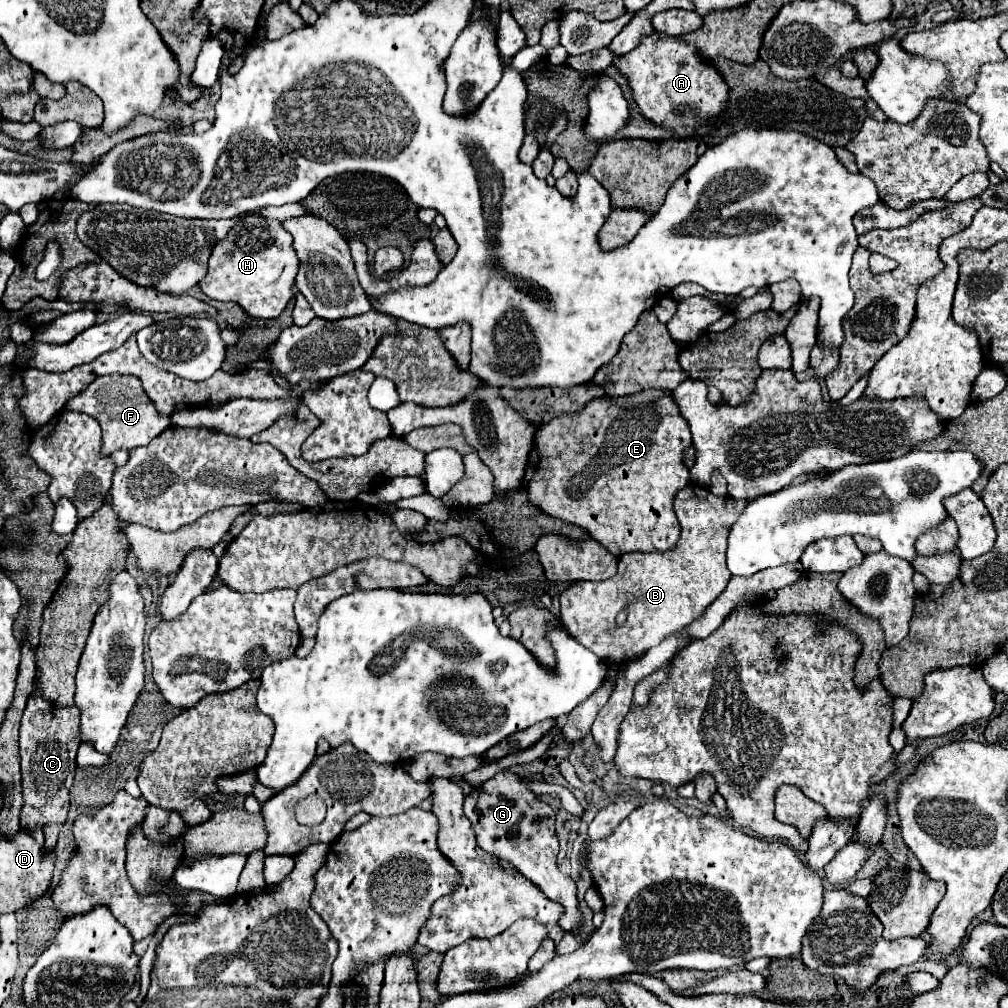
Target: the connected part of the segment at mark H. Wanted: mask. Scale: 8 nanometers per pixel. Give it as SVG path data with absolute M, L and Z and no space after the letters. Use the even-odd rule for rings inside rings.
M249 215L245 223L233 225L233 229L217 241L209 257L209 271L199 281L199 289L215 301L233 301L249 317L277 319L285 305L293 299L295 275L299 271L299 259L293 249L293 237L283 229L281 221L265 221L257 215Z

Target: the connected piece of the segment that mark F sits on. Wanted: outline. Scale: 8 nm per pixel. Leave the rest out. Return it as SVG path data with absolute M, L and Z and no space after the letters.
M103 375L97 377L81 395L73 397L65 409L83 411L95 415L103 429L103 453L111 455L115 449L127 449L147 445L153 437L163 433L171 425L171 417L159 413L155 403L147 397L141 381L133 375Z

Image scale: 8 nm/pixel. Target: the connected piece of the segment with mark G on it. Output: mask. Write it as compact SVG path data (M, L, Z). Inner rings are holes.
M501 771L487 783L473 789L465 799L465 815L477 831L477 843L483 851L509 861L521 871L535 887L539 887L547 899L563 907L559 927L569 933L583 925L585 917L579 909L575 881L557 869L559 841L555 835L555 813L547 803L541 803L529 785L511 771Z

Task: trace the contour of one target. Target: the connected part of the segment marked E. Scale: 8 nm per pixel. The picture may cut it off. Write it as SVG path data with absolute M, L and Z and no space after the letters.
M647 389L645 393L637 393L633 397L593 399L581 411L577 411L573 415L557 415L557 417L553 417L553 421L543 423L537 429L533 449L529 453L529 461L527 461L525 475L523 475L523 489L527 491L527 499L531 505L539 507L549 517L583 527L595 541L599 541L613 555L623 555L623 553L631 553L631 551L643 551L643 553L645 551L667 551L667 549L673 549L673 545L677 543L677 537L679 537L679 525L677 525L677 517L673 513L673 495L677 493L677 489L683 489L689 483L689 469L685 469L685 465L681 465L681 453L689 445L691 445L689 425L679 415L679 409L677 409L671 393L661 393L659 389Z

